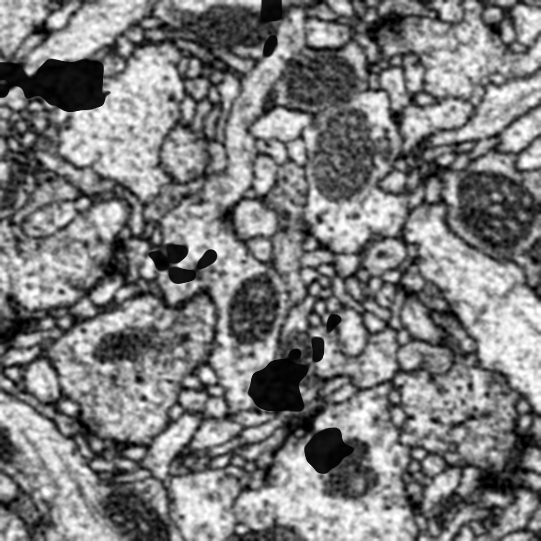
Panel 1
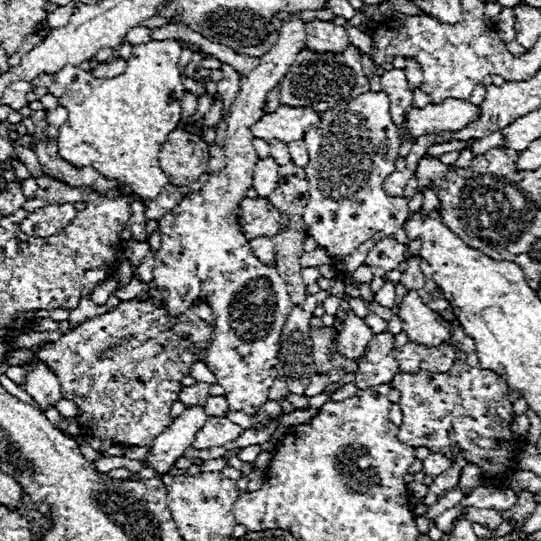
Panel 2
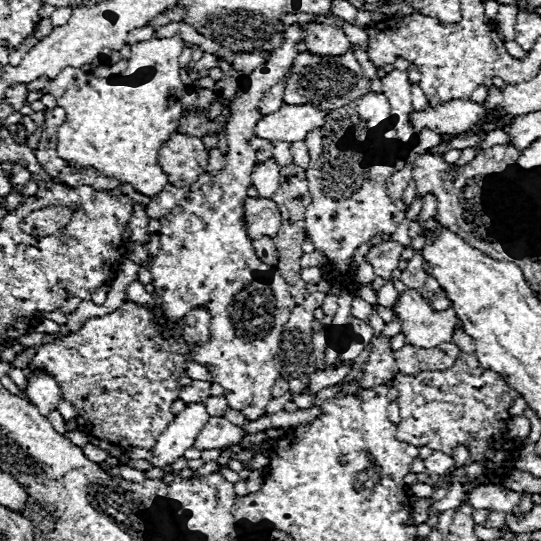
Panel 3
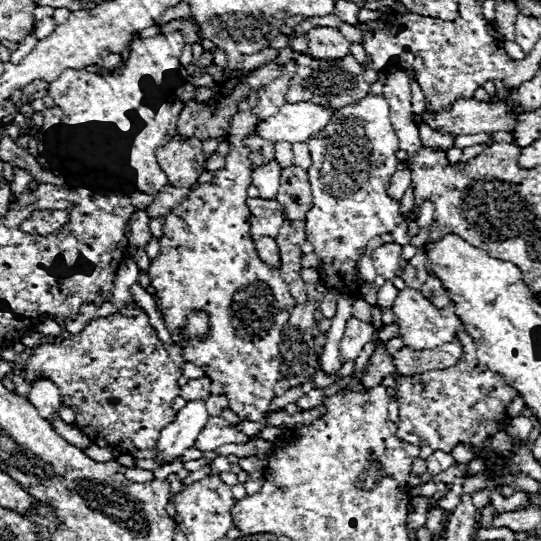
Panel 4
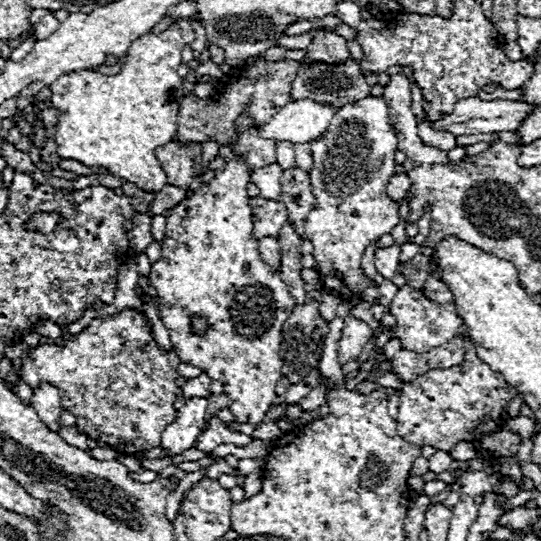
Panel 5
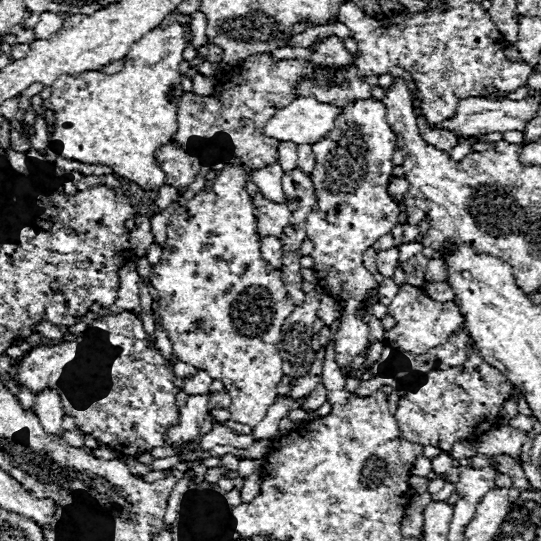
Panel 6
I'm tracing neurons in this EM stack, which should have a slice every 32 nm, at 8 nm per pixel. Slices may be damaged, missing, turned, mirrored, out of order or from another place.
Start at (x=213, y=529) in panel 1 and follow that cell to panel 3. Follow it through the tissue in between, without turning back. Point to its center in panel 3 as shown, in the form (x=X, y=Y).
(x=202, y=508)

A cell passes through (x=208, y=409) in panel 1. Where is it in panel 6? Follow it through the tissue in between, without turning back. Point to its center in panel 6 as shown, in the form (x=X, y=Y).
(x=220, y=401)

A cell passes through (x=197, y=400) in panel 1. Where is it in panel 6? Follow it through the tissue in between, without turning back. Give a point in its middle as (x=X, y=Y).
(x=200, y=385)

